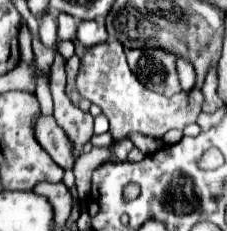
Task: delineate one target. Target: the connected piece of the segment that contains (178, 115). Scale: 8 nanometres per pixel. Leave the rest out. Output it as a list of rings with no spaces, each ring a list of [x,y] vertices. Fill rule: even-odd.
[[[115,39],[95,45],[93,49],[87,49],[85,57],[81,59],[77,89],[85,99],[101,107],[103,115],[111,123],[109,133],[113,135],[115,141],[125,139],[127,133],[131,131],[141,131],[143,135],[149,135],[149,137],[161,137],[171,129],[183,131],[189,123],[197,121],[203,101],[205,101],[201,89],[197,87],[191,91],[181,91],[179,95],[173,95],[173,97],[157,95],[145,89],[137,81],[137,77],[129,71],[126,55],[123,53],[123,45]]]

